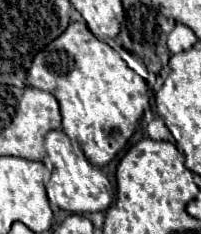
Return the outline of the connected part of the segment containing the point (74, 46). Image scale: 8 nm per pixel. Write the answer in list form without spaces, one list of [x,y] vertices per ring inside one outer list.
[[[75,21],[69,23],[63,35],[59,35],[55,41],[47,45],[47,51],[43,49],[39,51],[39,55],[35,55],[31,71],[27,71],[27,85],[55,95],[61,107],[63,131],[69,135],[71,141],[79,143],[91,165],[103,167],[127,145],[127,141],[135,133],[137,123],[143,111],[149,106],[149,99],[154,93],[149,84],[155,82],[154,77],[154,74],[149,75],[147,79],[139,77],[135,71],[127,67],[127,63],[119,57],[119,53],[111,49],[107,43],[99,41],[83,21]]]

